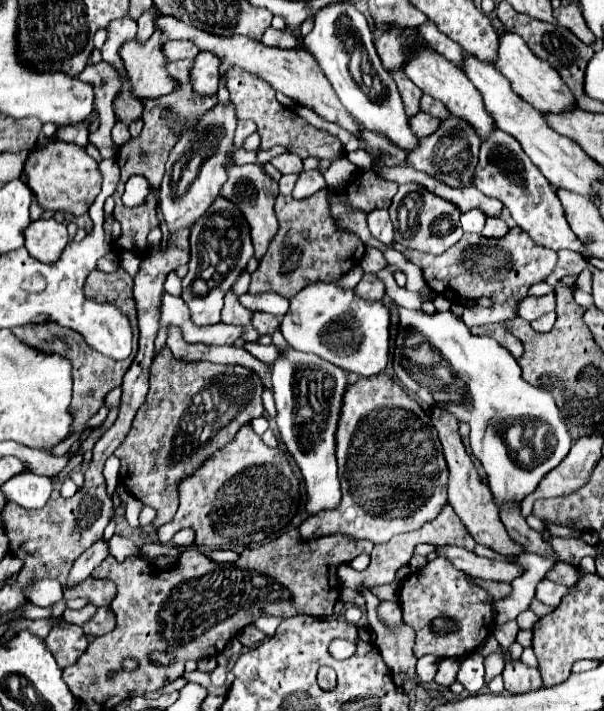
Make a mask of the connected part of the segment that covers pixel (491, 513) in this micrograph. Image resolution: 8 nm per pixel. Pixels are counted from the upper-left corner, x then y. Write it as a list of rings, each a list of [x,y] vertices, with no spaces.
[[[435,409],[435,417],[431,415],[431,419],[439,431],[439,439],[443,443],[443,451],[445,451],[445,459],[447,459],[447,467],[449,467],[449,503],[453,505],[453,509],[457,511],[461,521],[469,527],[471,537],[479,545],[485,545],[485,547],[501,553],[501,555],[515,555],[517,557],[517,555],[525,553],[523,547],[507,535],[505,525],[499,519],[499,509],[493,503],[493,495],[489,491],[489,485],[485,485],[481,481],[469,453],[465,451],[465,445],[461,443],[459,421],[455,417],[451,417],[449,413],[441,413],[441,409]]]

